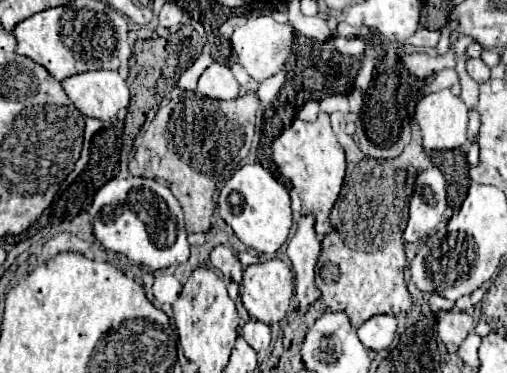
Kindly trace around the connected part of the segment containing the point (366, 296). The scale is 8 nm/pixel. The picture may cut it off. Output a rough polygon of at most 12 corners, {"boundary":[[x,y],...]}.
{"boundary":[[412,141],[348,167],[316,285],[354,327],[412,307],[408,205],[432,163]]}

